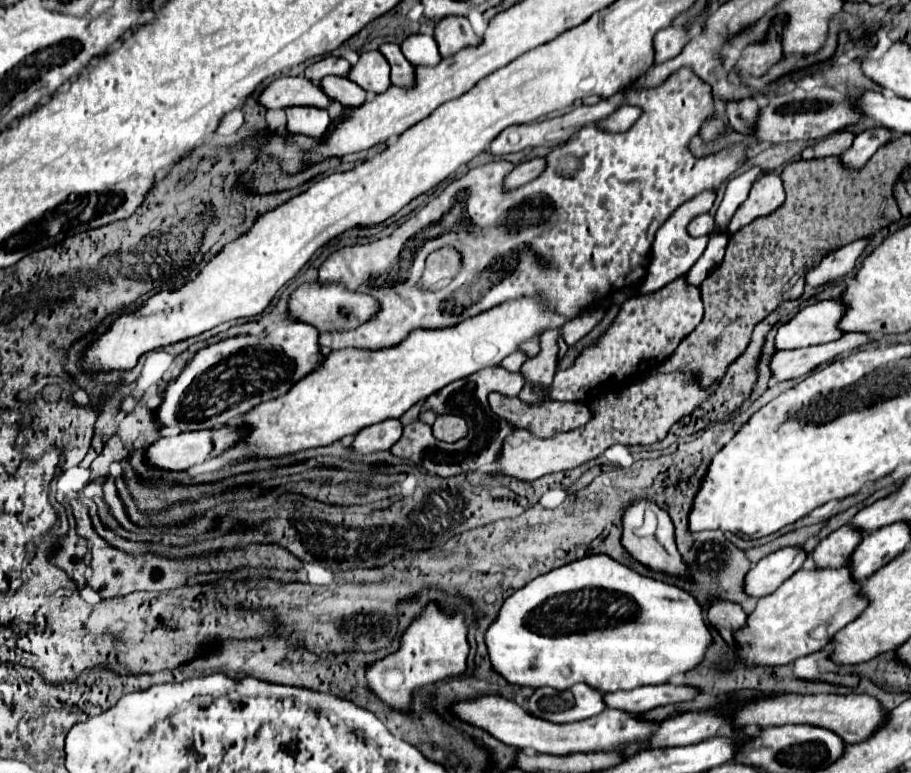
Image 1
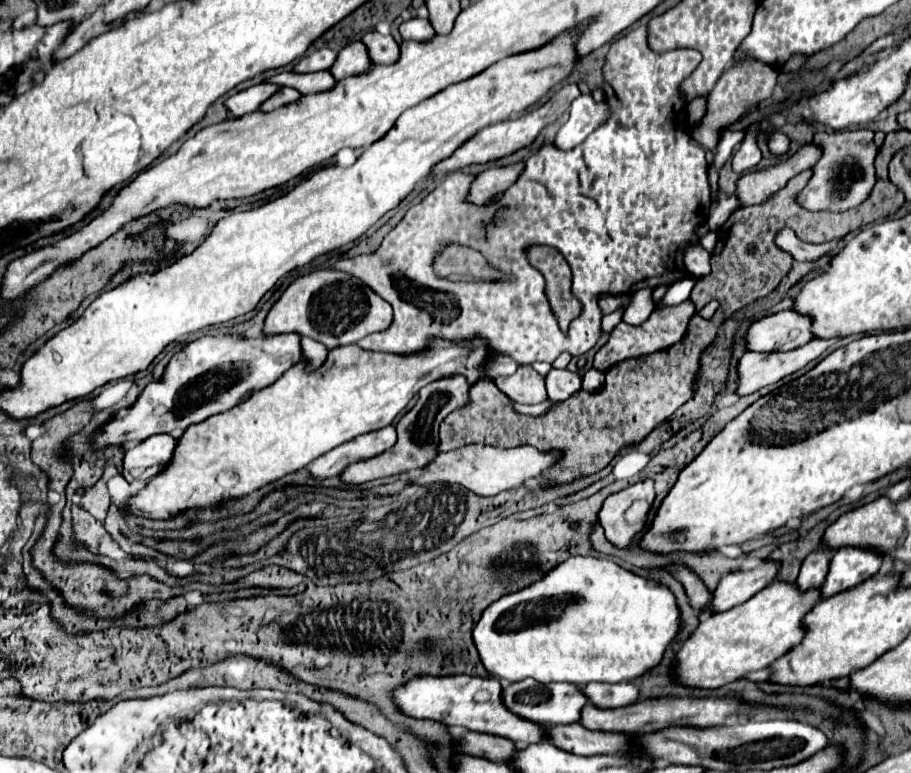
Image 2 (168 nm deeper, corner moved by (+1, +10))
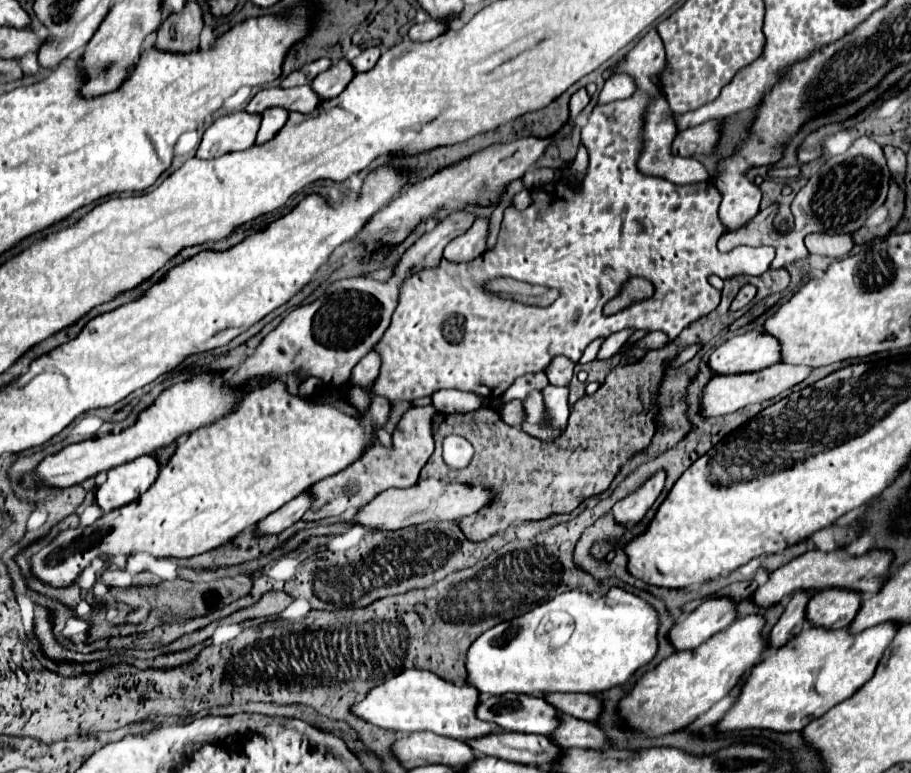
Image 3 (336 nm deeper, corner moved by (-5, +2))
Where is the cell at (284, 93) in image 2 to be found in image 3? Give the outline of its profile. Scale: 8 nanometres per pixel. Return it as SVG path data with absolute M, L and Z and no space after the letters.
M271 108L271 110L265 110L263 112L263 120L261 120L261 128L257 132L257 142L255 144L263 144L263 142L269 142L281 128L283 124L287 122L287 110L283 108Z

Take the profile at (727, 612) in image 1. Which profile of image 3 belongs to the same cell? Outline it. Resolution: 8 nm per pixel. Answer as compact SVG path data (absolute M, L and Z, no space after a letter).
M659 470L651 478L647 478L639 488L635 488L627 498L619 500L613 506L615 520L619 524L639 522L647 514L651 504L657 500L657 496L661 494L663 484L665 484L665 470Z

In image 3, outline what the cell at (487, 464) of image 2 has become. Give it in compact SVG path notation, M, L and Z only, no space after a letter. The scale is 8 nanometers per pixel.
M427 480L411 488L401 488L401 490L391 488L391 490L381 492L367 506L361 506L347 522L369 528L369 530L379 530L379 532L403 530L403 528L425 524L425 522L459 520L463 516L469 516L481 510L491 498L493 498L493 492L481 486L471 488L469 484L459 484L459 482L449 482L449 480Z

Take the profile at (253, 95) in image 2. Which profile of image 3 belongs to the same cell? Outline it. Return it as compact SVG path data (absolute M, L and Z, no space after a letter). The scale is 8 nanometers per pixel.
M235 112L217 118L205 130L195 156L209 160L209 158L219 158L223 154L231 154L233 150L245 150L247 146L255 144L259 124L261 116L247 112Z

